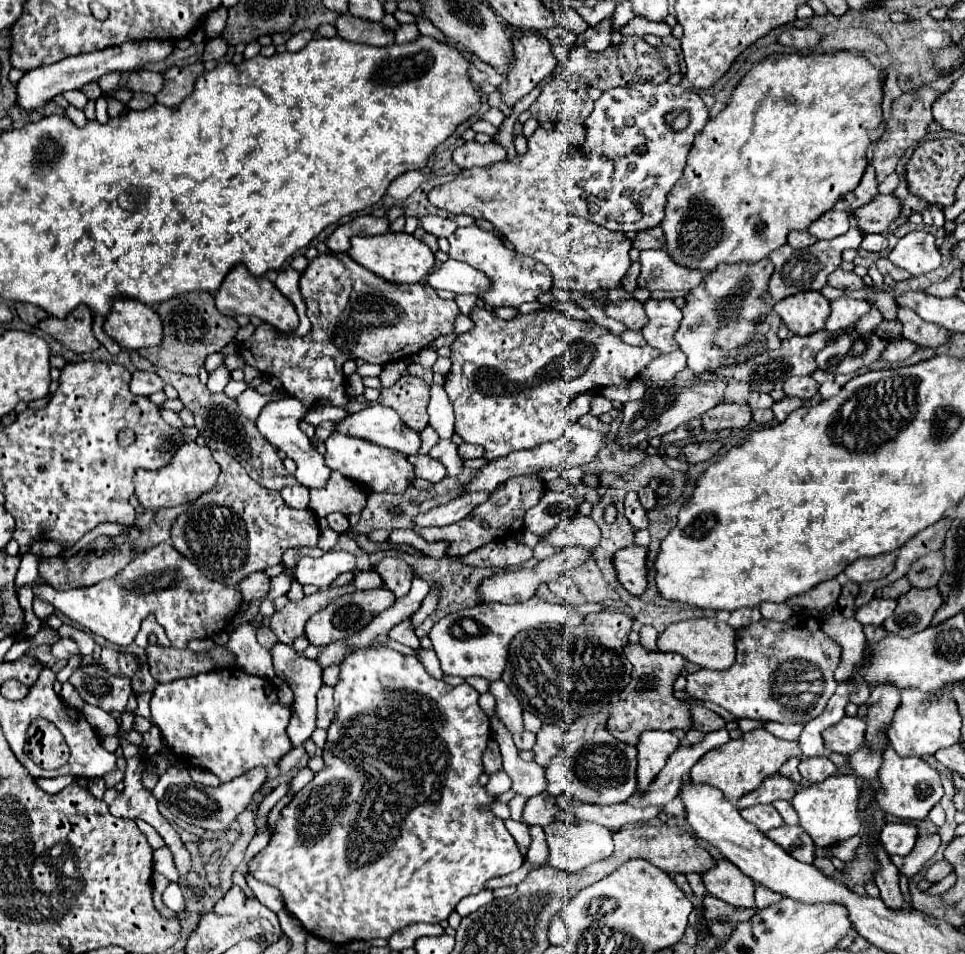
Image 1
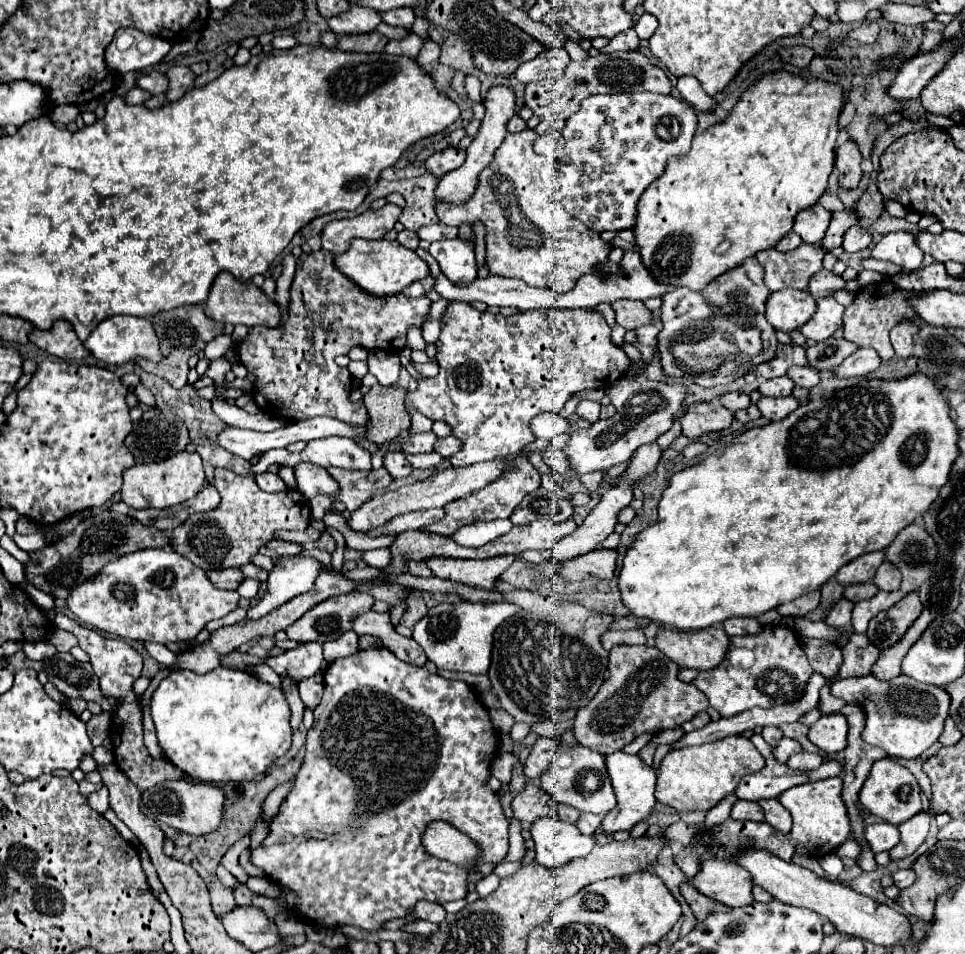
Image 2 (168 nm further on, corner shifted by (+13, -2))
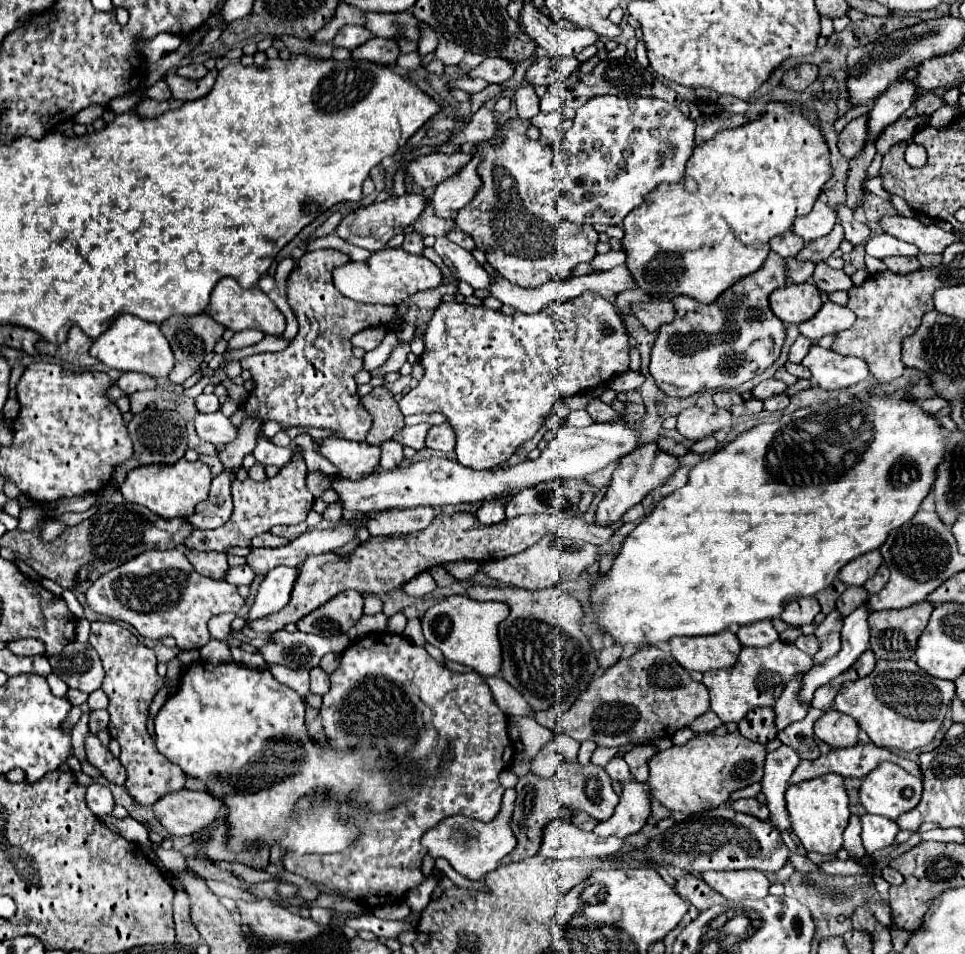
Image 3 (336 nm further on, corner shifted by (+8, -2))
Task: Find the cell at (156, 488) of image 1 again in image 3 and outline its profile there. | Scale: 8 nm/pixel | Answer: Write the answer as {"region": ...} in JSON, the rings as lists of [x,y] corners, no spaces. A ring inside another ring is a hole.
{"region":[[[181,458],[175,464],[163,464],[163,466],[151,464],[151,466],[141,466],[131,470],[119,490],[127,502],[141,504],[151,512],[155,512],[157,516],[183,518],[183,516],[191,516],[195,510],[195,504],[207,498],[209,486],[211,486],[209,466],[201,460],[187,462],[185,458]]]}

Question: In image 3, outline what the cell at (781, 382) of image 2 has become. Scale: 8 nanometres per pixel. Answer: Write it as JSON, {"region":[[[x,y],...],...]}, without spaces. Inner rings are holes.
{"region":[[[771,378],[771,380],[765,380],[765,382],[757,384],[751,392],[753,392],[753,396],[755,396],[755,398],[765,400],[765,398],[771,398],[771,396],[777,396],[777,394],[785,392],[785,388],[787,388],[787,386],[785,386],[785,382],[777,380],[777,378]]]}

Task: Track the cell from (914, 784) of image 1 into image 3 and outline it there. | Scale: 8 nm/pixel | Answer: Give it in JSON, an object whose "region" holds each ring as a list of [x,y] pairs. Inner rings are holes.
{"region":[[[881,762],[861,784],[861,804],[869,814],[897,820],[921,802],[921,780],[893,762]]]}

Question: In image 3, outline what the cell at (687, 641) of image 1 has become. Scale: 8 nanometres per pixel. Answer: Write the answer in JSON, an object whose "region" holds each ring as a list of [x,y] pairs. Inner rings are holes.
{"region":[[[731,630],[707,636],[672,637],[669,646],[673,658],[689,672],[729,668],[741,652],[741,642]]]}

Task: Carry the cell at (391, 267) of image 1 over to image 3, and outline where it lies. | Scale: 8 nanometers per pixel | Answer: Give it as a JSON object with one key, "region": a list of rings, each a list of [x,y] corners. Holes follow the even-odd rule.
{"region":[[[383,248],[379,252],[373,252],[369,260],[347,262],[339,266],[333,274],[333,282],[343,296],[355,302],[399,306],[411,294],[437,288],[443,282],[443,276],[441,270],[423,254],[409,254],[403,248]]]}

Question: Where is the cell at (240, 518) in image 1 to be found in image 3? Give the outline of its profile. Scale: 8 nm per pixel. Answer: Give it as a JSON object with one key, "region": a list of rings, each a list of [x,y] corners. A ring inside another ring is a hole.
{"region":[[[299,446],[293,448],[291,460],[277,472],[277,476],[255,482],[247,478],[245,482],[233,480],[231,492],[233,492],[233,514],[231,518],[221,526],[213,530],[193,530],[191,536],[185,540],[187,550],[205,550],[205,552],[223,552],[227,554],[233,546],[251,546],[251,540],[259,534],[265,534],[275,524],[299,524],[305,522],[307,514],[313,508],[313,496],[305,486],[305,460],[299,454]]]}

